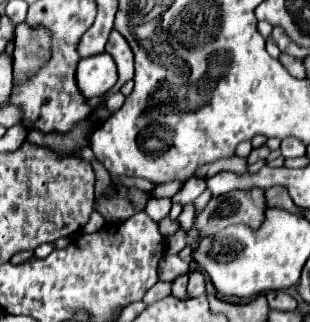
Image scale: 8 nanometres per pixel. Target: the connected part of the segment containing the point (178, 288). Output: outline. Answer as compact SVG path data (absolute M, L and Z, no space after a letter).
M182 275L178 277L174 283L172 283L172 295L176 299L190 299L188 297L188 291L186 291L186 281L188 281L188 275Z

